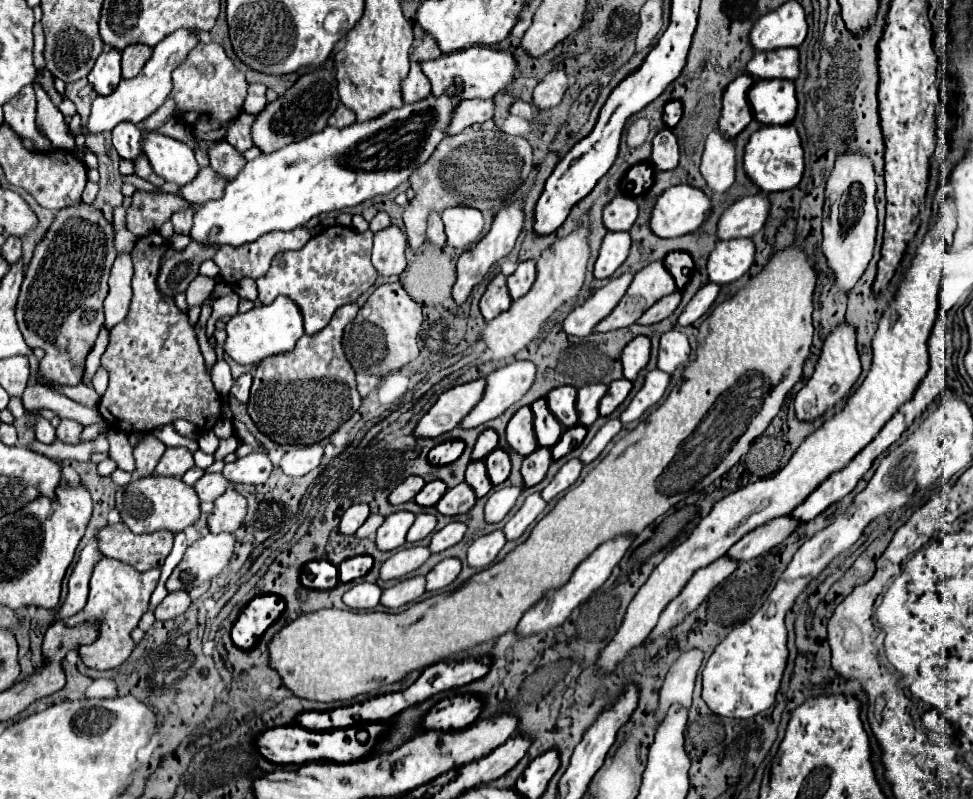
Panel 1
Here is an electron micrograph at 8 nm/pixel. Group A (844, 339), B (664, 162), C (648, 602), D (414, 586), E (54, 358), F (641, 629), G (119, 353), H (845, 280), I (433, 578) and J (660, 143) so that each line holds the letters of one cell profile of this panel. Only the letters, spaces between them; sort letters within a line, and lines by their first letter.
A
B J
C F
D
E
G
H
I

